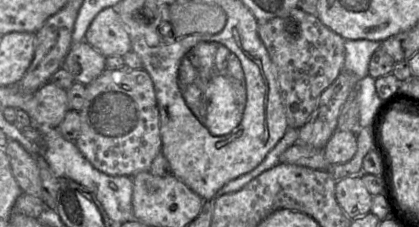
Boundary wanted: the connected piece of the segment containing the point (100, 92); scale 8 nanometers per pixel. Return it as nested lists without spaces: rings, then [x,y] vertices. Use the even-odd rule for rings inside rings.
[[[107,69],[86,85],[84,105],[79,112],[81,130],[74,141],[85,158],[99,171],[110,176],[134,176],[149,171],[152,161],[162,150],[159,110],[154,85],[143,69]]]

